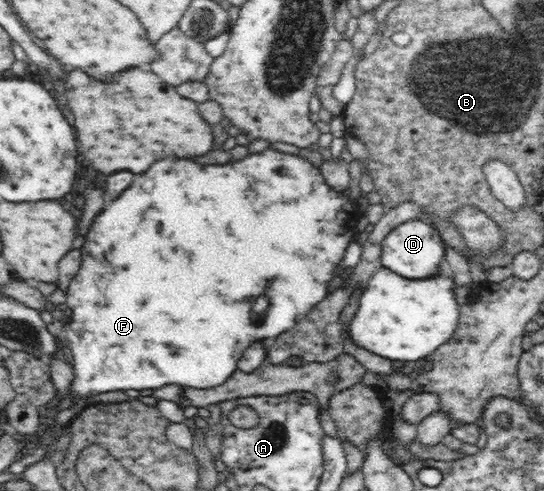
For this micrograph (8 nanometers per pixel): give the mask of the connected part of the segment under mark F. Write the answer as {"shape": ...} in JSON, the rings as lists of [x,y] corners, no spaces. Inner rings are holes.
{"shape":[[[270,148],[260,153],[248,154],[241,160],[230,161],[228,165],[198,165],[188,159],[164,159],[154,163],[146,173],[138,175],[134,183],[110,203],[110,207],[106,207],[96,217],[90,233],[86,235],[86,245],[80,249],[80,270],[65,292],[66,307],[72,313],[72,323],[64,325],[61,335],[72,353],[74,379],[68,393],[58,399],[54,411],[70,409],[78,397],[89,398],[98,393],[118,390],[126,392],[128,389],[156,390],[168,385],[210,389],[224,384],[237,371],[238,360],[246,348],[250,348],[256,340],[271,341],[286,332],[302,317],[307,316],[315,305],[326,299],[328,282],[336,277],[334,269],[358,231],[358,215],[360,213],[350,207],[350,201],[342,193],[334,193],[328,185],[324,185],[320,169],[316,169],[302,157],[278,153]],[[252,299],[270,301],[266,301],[264,311],[260,311],[260,307],[256,309],[256,301]]]}

